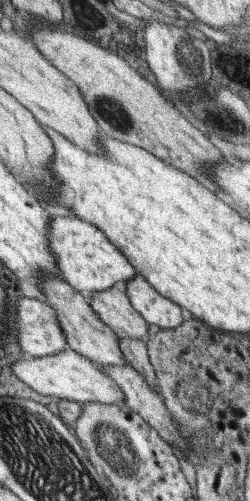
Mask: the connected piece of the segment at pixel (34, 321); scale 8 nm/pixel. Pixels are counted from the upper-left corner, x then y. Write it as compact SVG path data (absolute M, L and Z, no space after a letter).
M28 297L16 302L16 341L27 356L52 356L68 347L59 315L48 303Z

